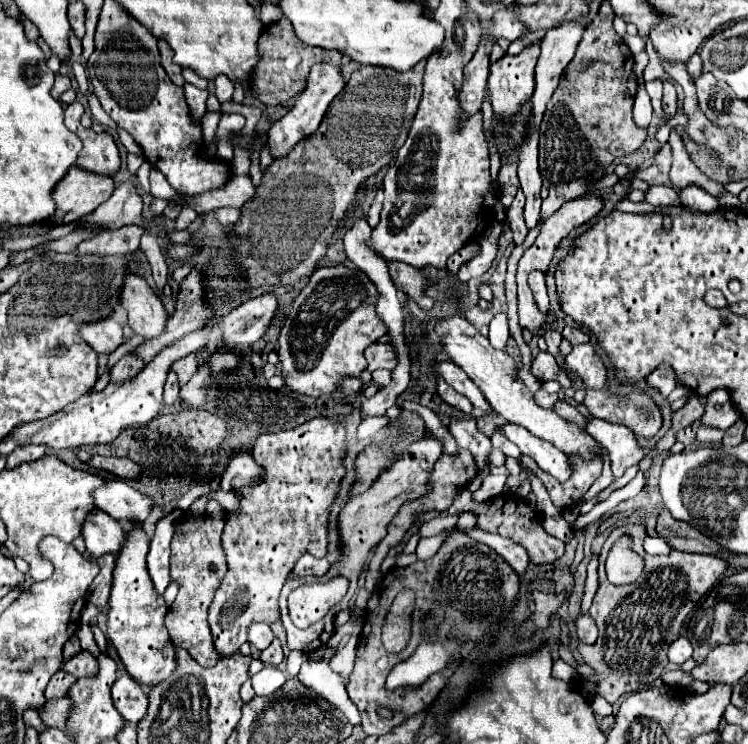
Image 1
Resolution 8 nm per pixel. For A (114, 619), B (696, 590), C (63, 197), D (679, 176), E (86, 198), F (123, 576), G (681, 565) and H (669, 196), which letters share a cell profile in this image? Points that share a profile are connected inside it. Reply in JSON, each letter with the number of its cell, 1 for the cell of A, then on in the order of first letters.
{"A":1,"B":2,"C":3,"D":4,"E":3,"F":1,"G":2,"H":5}

